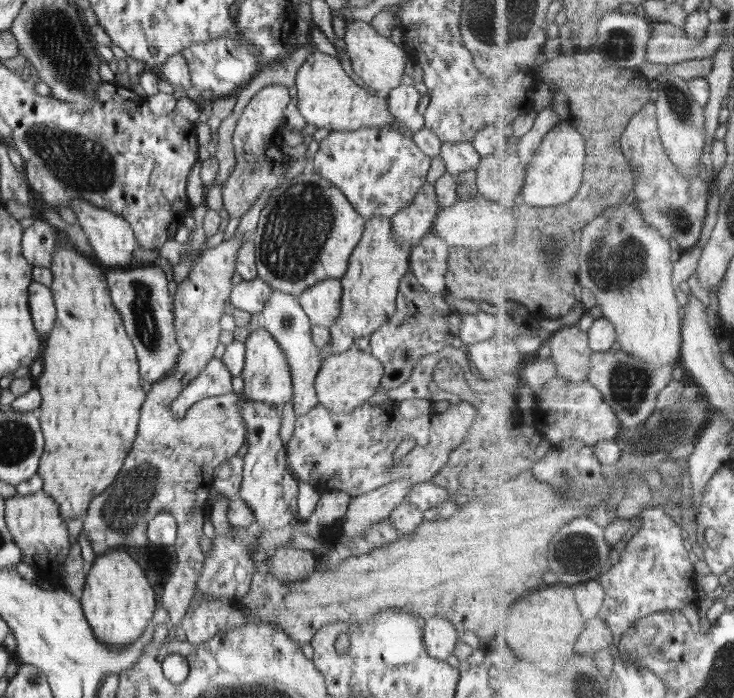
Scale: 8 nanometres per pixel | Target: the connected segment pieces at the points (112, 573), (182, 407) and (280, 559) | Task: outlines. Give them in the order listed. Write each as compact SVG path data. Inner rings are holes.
M122 548L110 551L103 558L94 560L85 577L85 584L79 594L83 614L98 642L124 648L142 636L154 617L154 590L146 575Z
M214 357L204 370L178 393L176 400L172 401L172 416L182 418L182 415L186 415L186 410L194 405L194 402L202 401L202 398L232 393L232 378L222 360Z
M282 547L270 551L270 554L268 572L284 584L296 584L300 580L306 580L316 568L315 559L309 550L301 552Z

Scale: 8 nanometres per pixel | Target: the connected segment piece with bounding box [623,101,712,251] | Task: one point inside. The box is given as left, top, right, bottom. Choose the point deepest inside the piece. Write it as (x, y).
(677, 204)

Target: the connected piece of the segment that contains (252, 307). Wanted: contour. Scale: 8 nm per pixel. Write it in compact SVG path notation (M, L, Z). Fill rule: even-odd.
M257 277L253 280L243 280L240 284L233 286L229 297L235 309L254 314L262 312L266 301L272 295L272 291L274 291L272 286Z

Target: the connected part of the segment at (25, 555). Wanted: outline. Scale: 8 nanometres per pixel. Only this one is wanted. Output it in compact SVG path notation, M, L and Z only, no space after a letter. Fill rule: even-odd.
M43 491L30 494L30 496L17 494L5 500L5 524L7 525L7 530L12 534L12 538L14 538L15 546L21 551L21 562L33 566L36 563L38 553L43 554L46 556L46 566L48 568L46 568L46 577L42 578L42 580L51 582L57 589L65 590L63 588L63 580L61 580L63 571L60 571L60 566L64 566L71 544L68 539L67 525L59 514L57 503Z

